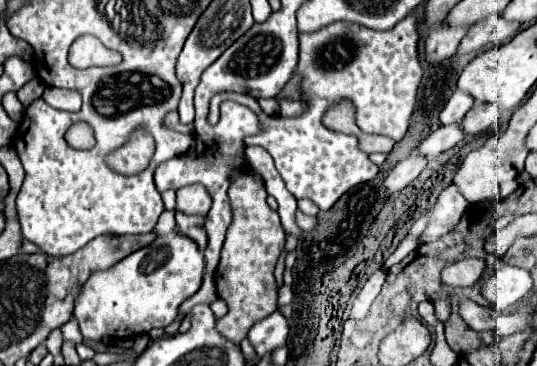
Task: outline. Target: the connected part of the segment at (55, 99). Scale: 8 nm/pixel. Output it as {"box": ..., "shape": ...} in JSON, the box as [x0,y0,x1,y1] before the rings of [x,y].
{"box":[42,87,82,112],"shape":[[[46,87],[42,99],[54,107],[54,109],[62,109],[62,111],[77,112],[82,104],[81,95],[70,89],[56,89],[56,87]]]}

